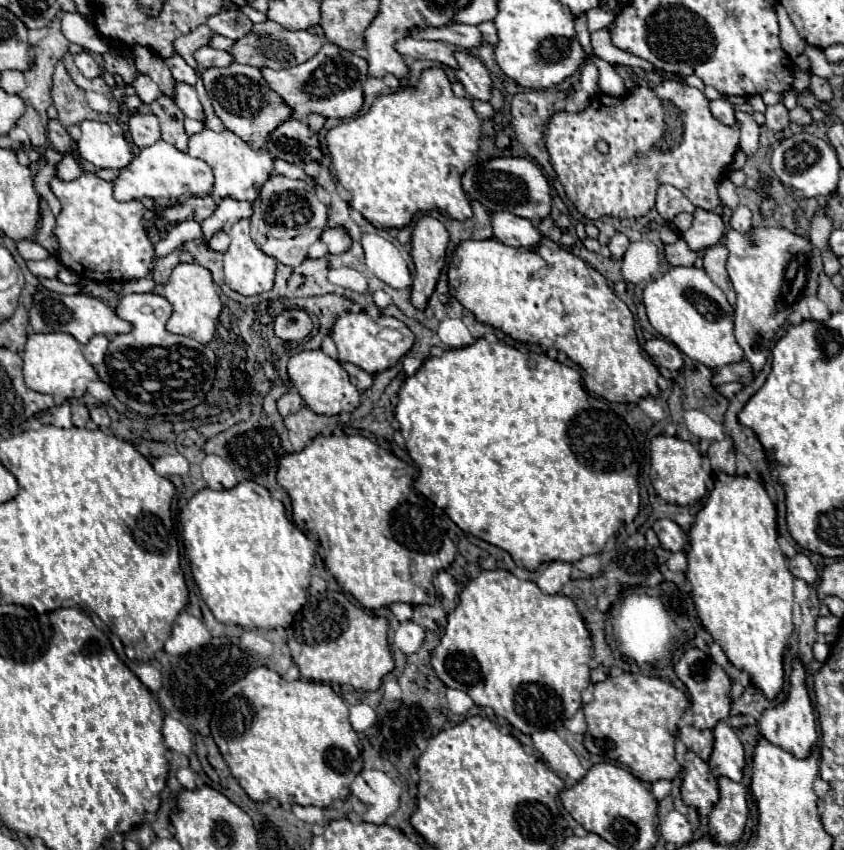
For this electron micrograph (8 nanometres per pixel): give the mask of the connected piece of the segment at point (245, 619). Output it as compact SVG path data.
M243 481L233 489L213 491L201 489L181 511L183 545L195 583L203 601L217 621L239 627L289 627L295 613L307 601L311 581L311 567L315 559L315 543L311 543L285 515L281 501L273 499L269 491L253 481Z

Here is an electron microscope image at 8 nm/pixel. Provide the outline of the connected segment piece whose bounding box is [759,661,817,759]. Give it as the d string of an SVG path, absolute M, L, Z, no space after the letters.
M801 661L793 663L791 691L789 691L787 701L783 705L779 705L779 707L767 709L761 715L759 731L769 743L789 751L791 755L795 755L799 759L805 759L805 757L809 757L815 751L815 747L817 747L817 727L815 727L815 715L813 715L811 699L809 699L809 693L805 689L805 669L803 669Z

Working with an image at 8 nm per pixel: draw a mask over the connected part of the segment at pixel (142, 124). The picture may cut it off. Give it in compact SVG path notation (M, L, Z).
M135 113L129 119L129 133L133 143L143 149L149 147L153 143L157 143L161 139L161 131L159 131L159 121L153 113Z

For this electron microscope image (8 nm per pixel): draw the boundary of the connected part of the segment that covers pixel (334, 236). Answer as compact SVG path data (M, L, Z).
M327 227L325 233L321 235L321 241L327 243L329 253L333 253L333 255L345 253L351 247L351 237L345 227Z

